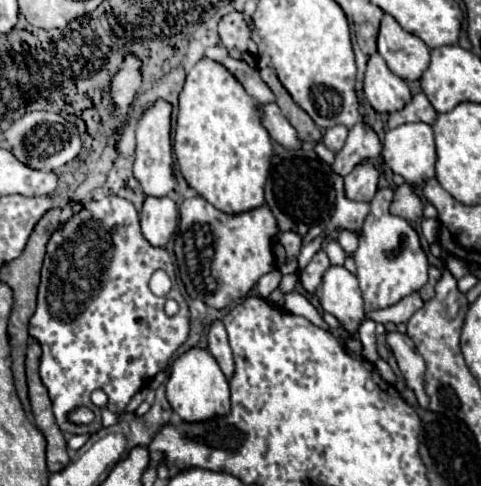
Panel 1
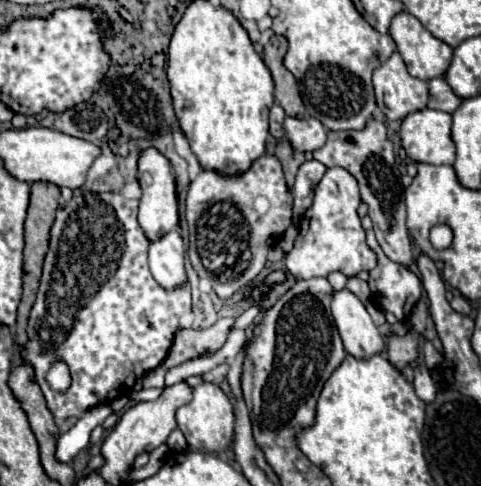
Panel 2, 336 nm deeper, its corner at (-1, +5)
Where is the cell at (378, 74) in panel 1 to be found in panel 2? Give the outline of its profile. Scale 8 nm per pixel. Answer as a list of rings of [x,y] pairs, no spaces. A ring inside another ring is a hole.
[[[398,52],[374,70],[372,84],[376,102],[388,120],[402,120],[404,116],[426,108],[428,84],[408,74]]]

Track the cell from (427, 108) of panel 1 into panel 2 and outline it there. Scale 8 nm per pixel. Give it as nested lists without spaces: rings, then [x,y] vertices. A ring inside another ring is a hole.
[[[434,78],[428,82],[430,88],[430,102],[428,108],[442,110],[442,112],[454,112],[460,106],[460,98],[452,92],[452,88],[446,84],[444,78]]]

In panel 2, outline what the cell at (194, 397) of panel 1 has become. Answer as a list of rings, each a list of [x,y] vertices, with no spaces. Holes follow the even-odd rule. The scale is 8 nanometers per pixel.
[[[202,382],[192,390],[192,400],[176,410],[176,422],[182,434],[186,436],[186,442],[192,450],[200,452],[222,452],[232,444],[232,432],[234,432],[234,412],[230,398],[222,392],[218,384]]]

